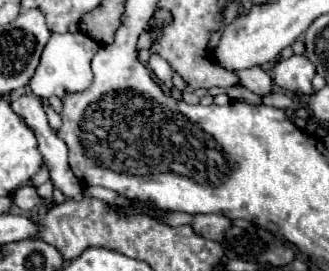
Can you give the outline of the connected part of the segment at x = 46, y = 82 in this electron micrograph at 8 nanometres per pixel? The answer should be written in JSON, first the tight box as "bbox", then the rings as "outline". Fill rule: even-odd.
{"bbox":[29,32,99,100],"outline":[[[65,32],[65,34],[51,34],[45,50],[41,54],[41,62],[29,82],[29,88],[35,96],[47,100],[51,96],[65,98],[67,94],[83,92],[93,82],[91,72],[91,58],[99,50],[99,44],[83,32]]]}

